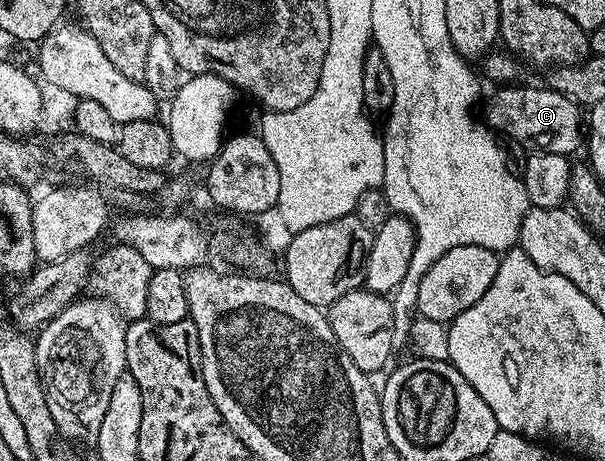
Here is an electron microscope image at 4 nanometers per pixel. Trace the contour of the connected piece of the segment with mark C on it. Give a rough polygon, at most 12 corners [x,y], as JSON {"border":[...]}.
{"border":[[501,86],[483,120],[530,153],[574,155],[583,112],[541,88]]}

